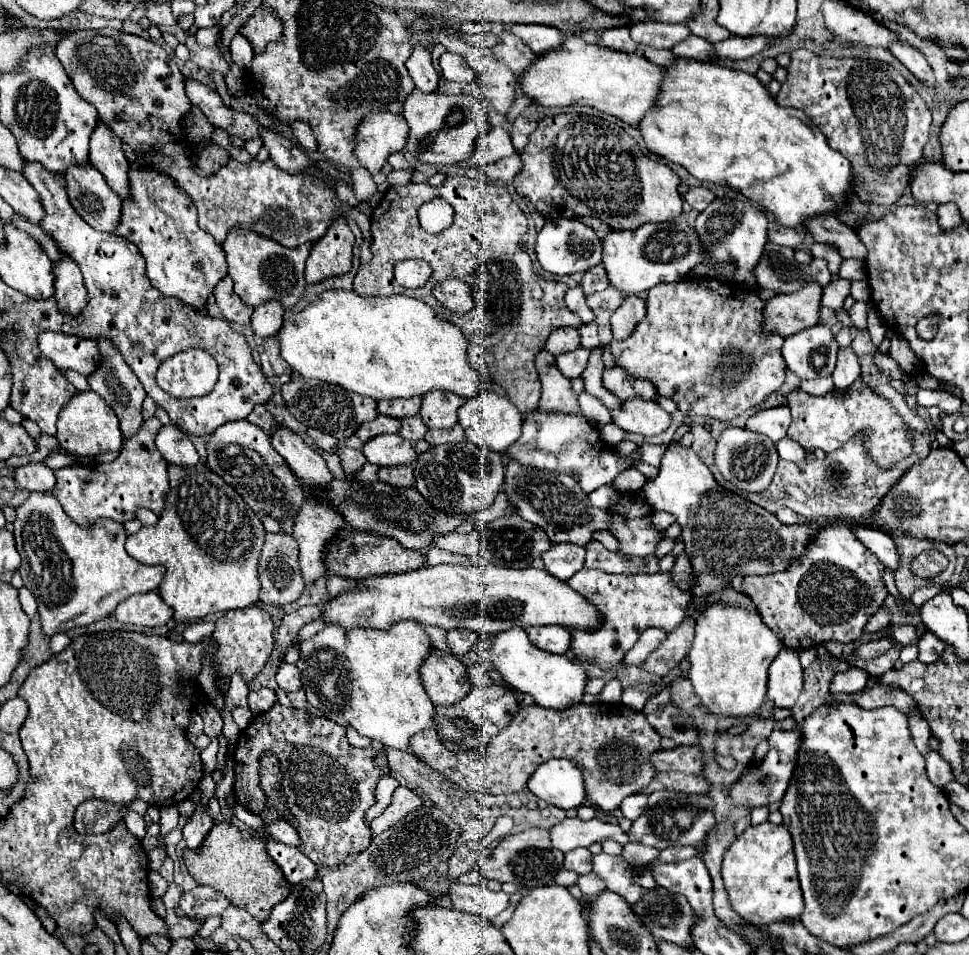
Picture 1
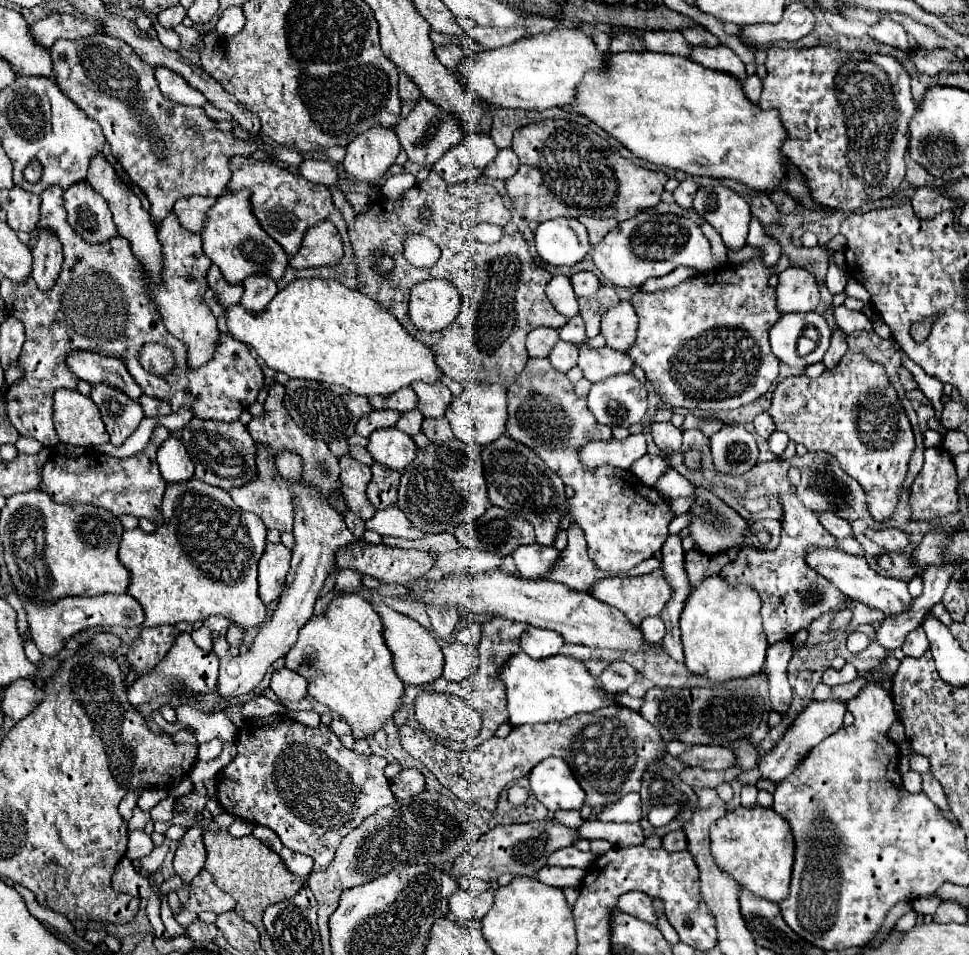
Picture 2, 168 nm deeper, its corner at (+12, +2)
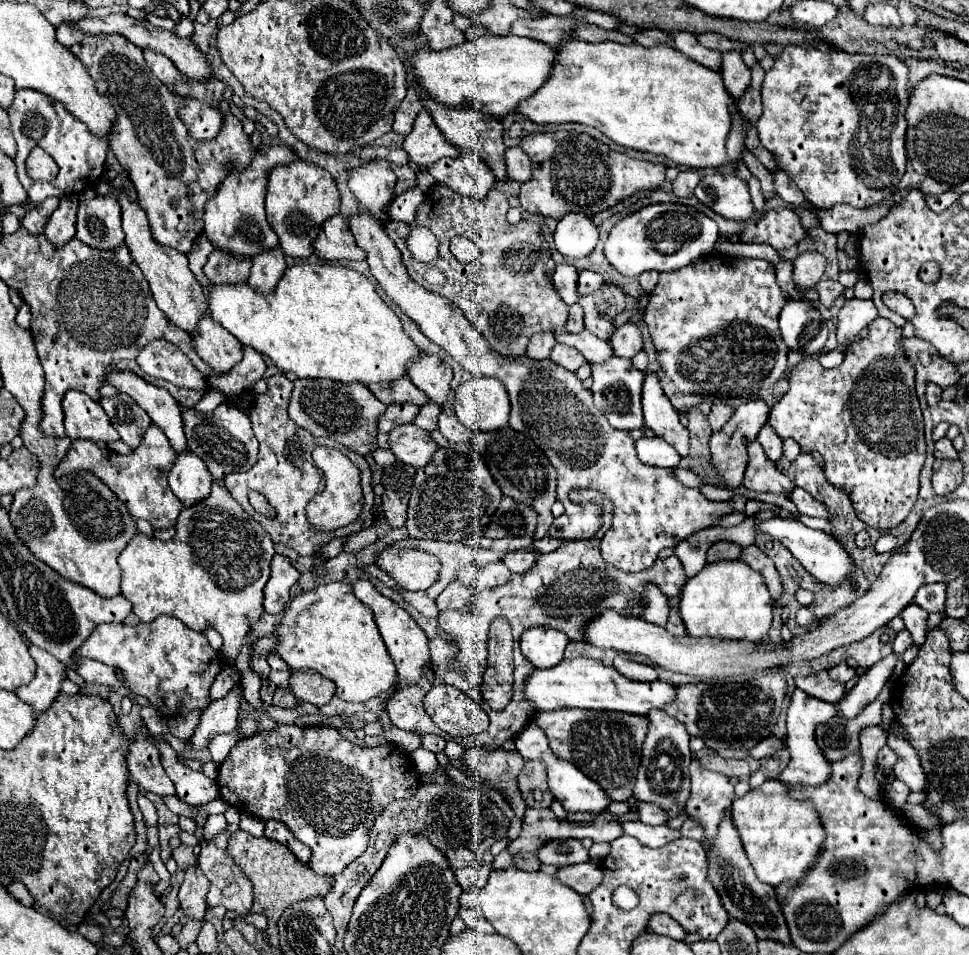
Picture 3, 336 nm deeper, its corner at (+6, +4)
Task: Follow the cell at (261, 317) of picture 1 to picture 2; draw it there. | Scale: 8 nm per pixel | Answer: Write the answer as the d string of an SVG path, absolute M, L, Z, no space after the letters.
M254 274L244 282L244 296L240 304L250 312L262 312L268 306L268 302L276 296L276 292L278 286L270 276Z

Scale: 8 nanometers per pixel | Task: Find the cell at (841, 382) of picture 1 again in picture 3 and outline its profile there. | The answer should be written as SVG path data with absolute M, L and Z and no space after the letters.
M846 300L838 314L838 328L836 340L842 346L848 346L856 340L856 336L874 320L878 318L878 308L872 300Z

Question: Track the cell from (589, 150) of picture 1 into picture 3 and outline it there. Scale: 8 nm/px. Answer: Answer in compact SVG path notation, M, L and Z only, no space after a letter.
M538 132L524 136L524 140L520 140L520 148L532 162L532 178L520 186L520 206L522 210L544 218L560 220L560 216L568 212L580 212L592 218L636 192L658 190L666 180L666 164L634 160L610 150L588 134Z

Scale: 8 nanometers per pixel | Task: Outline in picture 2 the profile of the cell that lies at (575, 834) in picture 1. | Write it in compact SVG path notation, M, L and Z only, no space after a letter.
M586 820L578 828L580 838L600 838L608 840L612 846L638 846L646 840L642 826L638 824L616 824L616 822L598 822Z

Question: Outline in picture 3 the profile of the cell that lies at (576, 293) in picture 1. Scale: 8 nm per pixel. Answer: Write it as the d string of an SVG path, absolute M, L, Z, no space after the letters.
M558 264L556 266L556 270L554 270L554 288L568 306L578 304L576 282L578 282L578 270L572 264Z

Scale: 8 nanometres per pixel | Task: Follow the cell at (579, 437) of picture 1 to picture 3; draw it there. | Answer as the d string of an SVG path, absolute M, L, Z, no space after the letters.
M640 438L636 440L636 454L648 466L674 468L680 462L680 454L660 438Z

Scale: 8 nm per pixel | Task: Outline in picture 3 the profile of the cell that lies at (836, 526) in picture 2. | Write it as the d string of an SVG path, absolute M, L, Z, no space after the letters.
M794 488L794 490L792 490L790 500L794 502L796 510L798 510L800 514L804 514L804 516L816 516L816 518L832 520L832 516L830 516L828 508L826 508L822 502L814 500L814 498L812 498L806 490L802 490L802 488Z

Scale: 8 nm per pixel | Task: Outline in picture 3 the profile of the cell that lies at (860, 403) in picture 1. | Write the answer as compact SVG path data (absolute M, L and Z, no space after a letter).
M876 318L872 324L868 324L868 336L862 340L856 340L854 344L848 346L846 354L844 354L844 362L838 368L826 370L820 366L818 360L804 360L800 362L794 370L792 370L792 380L790 380L790 390L774 404L774 408L770 410L768 416L768 424L778 432L778 436L784 438L794 438L802 450L816 450L822 458L824 458L824 472L826 478L838 486L850 492L850 500L854 504L854 510L858 514L860 520L864 520L868 526L876 528L876 530L894 530L912 510L916 496L918 496L918 474L920 468L924 466L924 458L926 458L926 442L924 442L924 422L922 422L922 410L916 398L916 390L914 390L914 368L910 366L910 362L906 360L904 348L900 344L902 334L900 328L896 328L890 320L884 318Z

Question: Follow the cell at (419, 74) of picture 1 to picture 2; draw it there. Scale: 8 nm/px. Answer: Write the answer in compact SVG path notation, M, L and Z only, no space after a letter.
M400 74L400 86L398 86L398 96L402 102L418 102L420 100L420 90L410 82L406 74Z

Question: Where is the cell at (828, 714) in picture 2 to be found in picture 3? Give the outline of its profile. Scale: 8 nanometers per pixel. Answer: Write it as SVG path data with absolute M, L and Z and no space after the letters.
M890 654L884 660L876 662L872 668L868 668L858 680L858 684L842 700L836 702L836 710L838 710L836 716L848 718L848 720L856 718L880 694L890 674L894 672L894 666L896 666L896 656Z

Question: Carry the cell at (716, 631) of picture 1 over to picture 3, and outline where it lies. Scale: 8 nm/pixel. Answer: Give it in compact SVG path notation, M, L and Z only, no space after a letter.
M720 560L706 564L702 572L686 580L680 600L680 616L688 636L742 640L752 646L760 646L768 640L772 608L774 604L762 578L740 560Z

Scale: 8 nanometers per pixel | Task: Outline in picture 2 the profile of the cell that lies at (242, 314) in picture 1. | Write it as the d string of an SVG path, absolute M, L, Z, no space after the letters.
M210 266L208 268L208 286L216 292L218 296L218 302L222 308L226 306L232 306L232 304L238 304L240 302L240 296L242 296L242 284L228 284L224 278L222 278L222 272L218 270L218 266Z

